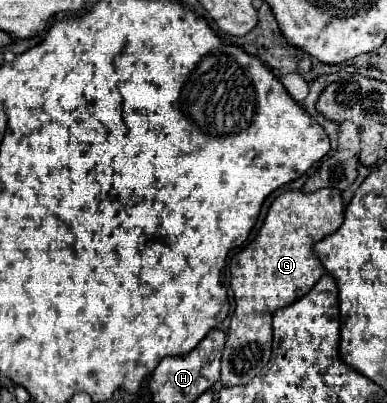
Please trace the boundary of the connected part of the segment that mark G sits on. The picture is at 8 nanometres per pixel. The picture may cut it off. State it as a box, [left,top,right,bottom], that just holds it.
[220,187,344,387]

